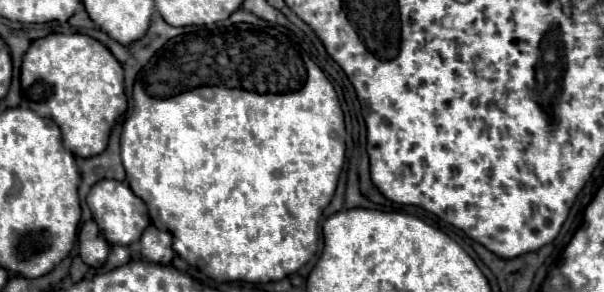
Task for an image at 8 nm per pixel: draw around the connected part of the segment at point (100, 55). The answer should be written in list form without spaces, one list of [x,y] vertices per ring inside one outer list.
[[[51,33],[43,39],[35,39],[23,57],[21,89],[23,105],[33,109],[39,117],[55,121],[63,133],[63,145],[77,157],[93,157],[103,153],[115,119],[127,109],[121,63],[103,43],[81,33]]]

